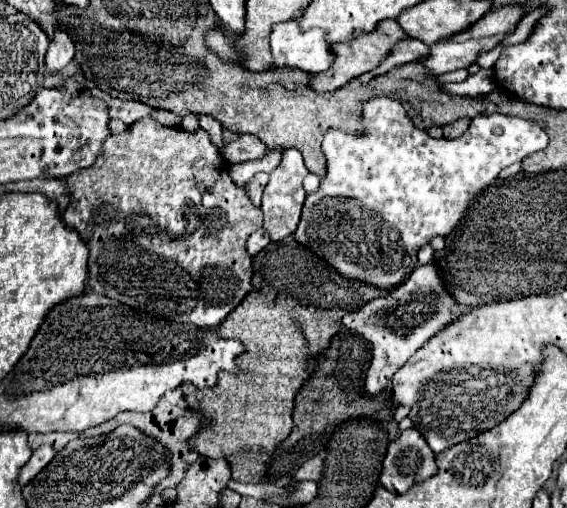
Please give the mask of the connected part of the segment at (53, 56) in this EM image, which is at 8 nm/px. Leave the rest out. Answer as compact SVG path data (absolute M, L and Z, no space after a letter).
M56 31L56 37L50 41L48 53L46 53L46 67L50 73L56 73L64 69L74 59L74 43L66 37L66 33Z

